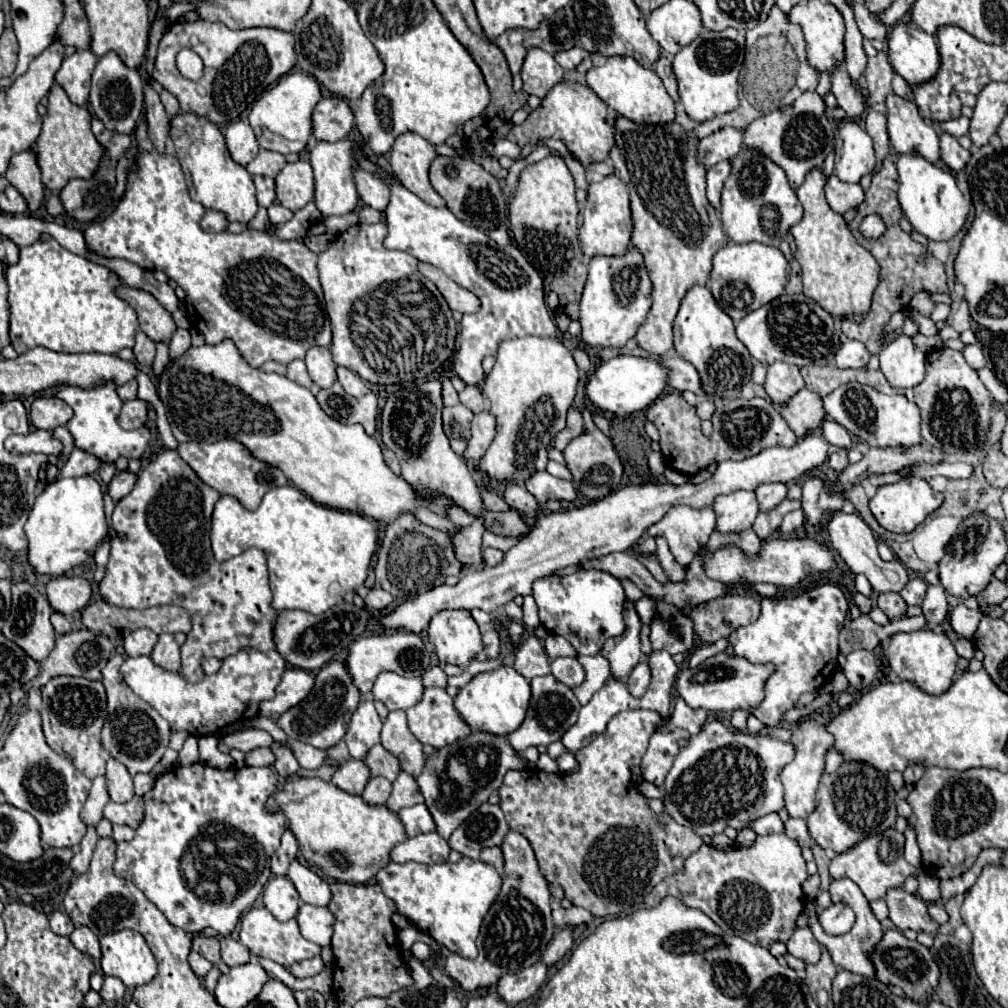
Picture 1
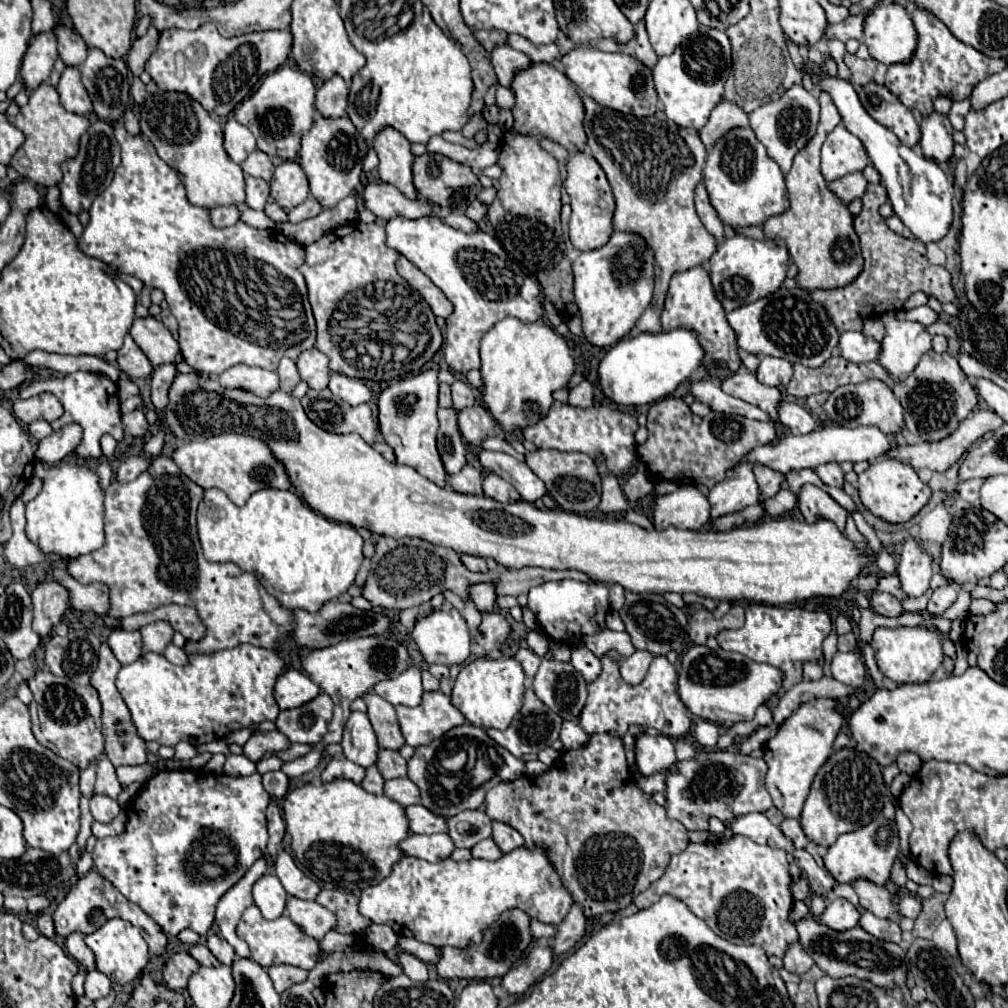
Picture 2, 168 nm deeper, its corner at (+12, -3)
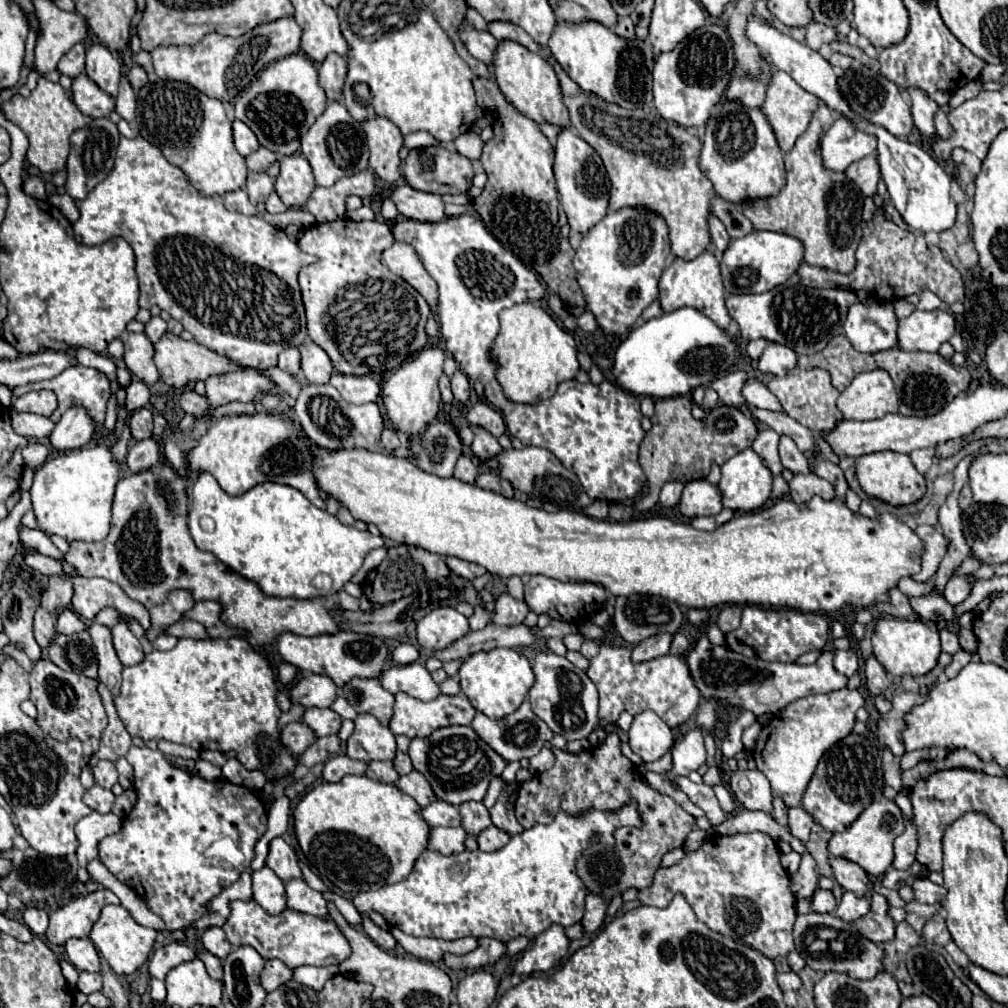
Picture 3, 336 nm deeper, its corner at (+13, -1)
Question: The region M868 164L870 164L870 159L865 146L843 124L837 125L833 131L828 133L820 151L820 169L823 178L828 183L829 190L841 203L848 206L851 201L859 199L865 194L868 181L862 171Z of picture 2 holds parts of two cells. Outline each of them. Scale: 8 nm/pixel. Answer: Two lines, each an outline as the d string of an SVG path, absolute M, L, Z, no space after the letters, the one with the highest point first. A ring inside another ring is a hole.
M843 124L834 127L820 151L820 169L825 181L836 181L870 164L865 146Z
M862 172L845 175L845 177L829 182L828 184L828 188L833 195L836 195L837 199L847 206L851 201L862 197L865 194L867 186L868 181Z

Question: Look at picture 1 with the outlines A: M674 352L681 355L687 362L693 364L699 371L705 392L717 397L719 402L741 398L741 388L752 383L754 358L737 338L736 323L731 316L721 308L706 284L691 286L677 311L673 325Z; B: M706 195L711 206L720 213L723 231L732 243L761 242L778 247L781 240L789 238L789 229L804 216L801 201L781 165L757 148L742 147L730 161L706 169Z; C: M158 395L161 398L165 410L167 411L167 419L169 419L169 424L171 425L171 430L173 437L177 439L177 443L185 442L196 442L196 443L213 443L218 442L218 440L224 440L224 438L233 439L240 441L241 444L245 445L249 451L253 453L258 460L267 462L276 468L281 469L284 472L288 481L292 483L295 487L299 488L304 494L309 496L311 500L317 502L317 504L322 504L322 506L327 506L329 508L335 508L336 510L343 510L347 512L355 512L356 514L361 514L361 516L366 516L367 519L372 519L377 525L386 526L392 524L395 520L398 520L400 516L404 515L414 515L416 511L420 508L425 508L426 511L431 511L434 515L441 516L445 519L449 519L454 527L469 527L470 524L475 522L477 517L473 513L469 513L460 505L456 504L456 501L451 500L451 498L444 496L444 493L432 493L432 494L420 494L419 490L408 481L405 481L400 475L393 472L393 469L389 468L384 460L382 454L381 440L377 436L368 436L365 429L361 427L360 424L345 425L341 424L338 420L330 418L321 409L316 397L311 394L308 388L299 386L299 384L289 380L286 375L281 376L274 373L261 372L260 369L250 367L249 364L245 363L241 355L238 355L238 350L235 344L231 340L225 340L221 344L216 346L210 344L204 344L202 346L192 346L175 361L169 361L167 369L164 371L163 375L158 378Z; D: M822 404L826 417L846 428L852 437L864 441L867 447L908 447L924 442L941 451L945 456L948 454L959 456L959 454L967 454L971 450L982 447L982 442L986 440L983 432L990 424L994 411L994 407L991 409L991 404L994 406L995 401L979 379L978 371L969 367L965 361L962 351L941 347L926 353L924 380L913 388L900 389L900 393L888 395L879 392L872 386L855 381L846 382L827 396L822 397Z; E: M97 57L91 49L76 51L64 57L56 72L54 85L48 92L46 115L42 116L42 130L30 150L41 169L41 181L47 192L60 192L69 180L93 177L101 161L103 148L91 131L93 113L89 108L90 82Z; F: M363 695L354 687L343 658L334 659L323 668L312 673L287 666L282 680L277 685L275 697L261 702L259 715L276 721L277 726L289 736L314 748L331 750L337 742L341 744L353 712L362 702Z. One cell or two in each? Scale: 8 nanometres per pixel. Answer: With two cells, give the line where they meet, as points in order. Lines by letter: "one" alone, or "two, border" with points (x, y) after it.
A: one
B: two, border (730, 161), (729, 173), (722, 183), (720, 192), (720, 212)
C: one
D: two, border (899, 393), (908, 396), (919, 409), (919, 431), (923, 441)
E: two, border (55, 83), (64, 90), (74, 103), (88, 106)
F: two, border (315, 674), (314, 683), (302, 700), (287, 709), (275, 720)

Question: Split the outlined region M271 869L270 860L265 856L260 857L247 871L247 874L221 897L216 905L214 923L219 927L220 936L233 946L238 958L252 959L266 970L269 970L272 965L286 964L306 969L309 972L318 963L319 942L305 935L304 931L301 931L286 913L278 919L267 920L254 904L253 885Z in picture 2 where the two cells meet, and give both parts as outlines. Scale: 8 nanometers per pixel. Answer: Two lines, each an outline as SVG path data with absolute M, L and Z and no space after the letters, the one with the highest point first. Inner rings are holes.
M265 856L260 857L247 874L236 885L233 885L216 905L214 923L219 927L220 936L233 946L238 958L250 959L251 954L247 943L237 937L237 924L245 909L254 904L252 897L254 883L271 869L270 860Z
M255 904L250 905L241 915L236 934L239 939L247 943L251 954L250 959L266 970L269 970L272 965L286 964L306 969L309 972L318 963L320 956L319 942L305 935L304 931L301 931L286 913L278 919L267 920L261 915L261 911Z

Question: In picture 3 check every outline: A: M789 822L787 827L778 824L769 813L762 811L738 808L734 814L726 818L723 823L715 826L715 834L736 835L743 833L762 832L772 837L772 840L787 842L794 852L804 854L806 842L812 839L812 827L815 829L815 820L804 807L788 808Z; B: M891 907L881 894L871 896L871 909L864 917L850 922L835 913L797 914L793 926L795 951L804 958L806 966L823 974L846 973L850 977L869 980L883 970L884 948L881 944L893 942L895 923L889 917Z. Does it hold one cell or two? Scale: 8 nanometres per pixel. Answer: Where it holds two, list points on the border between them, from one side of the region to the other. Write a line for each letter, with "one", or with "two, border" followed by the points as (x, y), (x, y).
A: two, border (787, 826), (795, 836), (804, 844)
B: two, border (853, 922), (853, 927), (858, 932), (880, 944)

